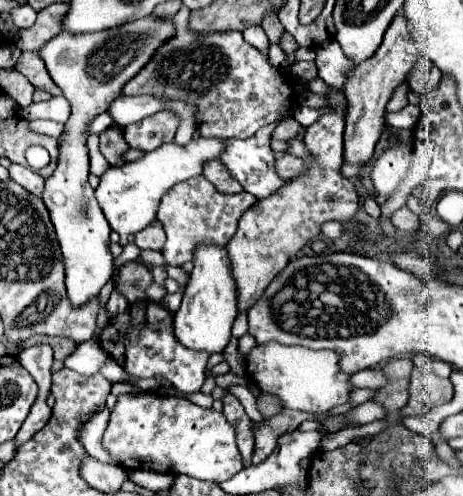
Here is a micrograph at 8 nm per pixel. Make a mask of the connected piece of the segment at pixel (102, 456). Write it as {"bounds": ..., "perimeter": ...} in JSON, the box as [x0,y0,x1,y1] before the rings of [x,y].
{"bounds":[80,406,110,462],"perimeter":[[[104,406],[100,412],[96,412],[96,416],[92,416],[92,420],[88,420],[88,424],[80,424],[80,442],[84,442],[86,452],[100,462],[110,462],[106,450],[100,444],[108,420],[110,420],[110,410]]]}

